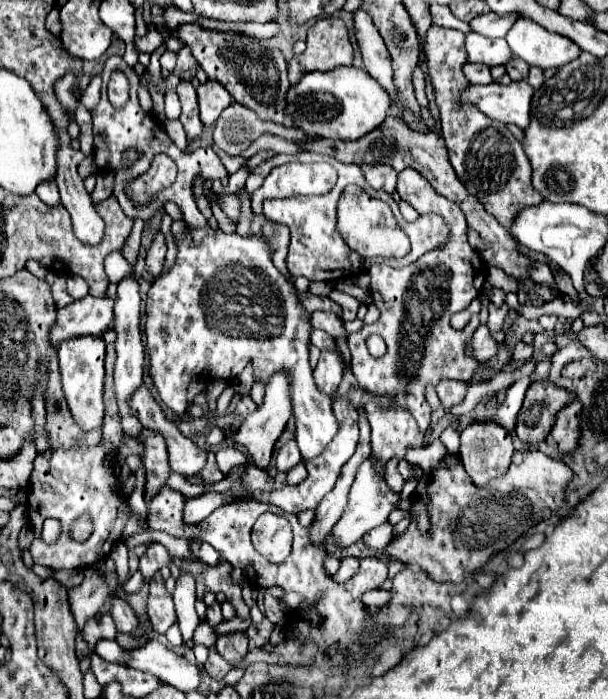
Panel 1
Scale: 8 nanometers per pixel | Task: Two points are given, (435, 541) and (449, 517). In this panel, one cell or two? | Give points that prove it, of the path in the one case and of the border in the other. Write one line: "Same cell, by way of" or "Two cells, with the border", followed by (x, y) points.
Same cell, by way of (436, 528)

